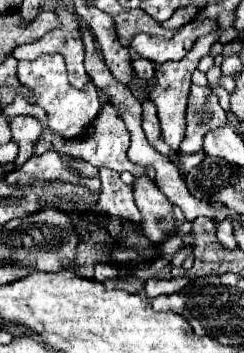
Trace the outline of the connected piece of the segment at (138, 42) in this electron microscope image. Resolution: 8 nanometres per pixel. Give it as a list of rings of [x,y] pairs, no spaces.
[[[197,21],[197,23],[189,23],[183,29],[179,29],[171,39],[163,39],[163,37],[147,37],[147,35],[137,35],[133,39],[133,43],[129,45],[135,53],[139,53],[141,57],[153,61],[153,63],[165,63],[165,61],[179,61],[189,49],[191,45],[203,37],[209,35],[211,31],[215,31],[217,21]]]

